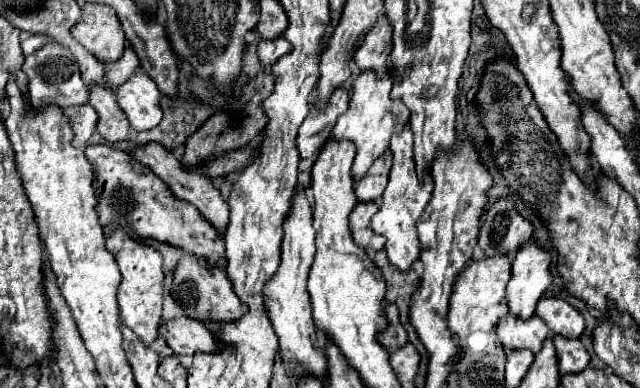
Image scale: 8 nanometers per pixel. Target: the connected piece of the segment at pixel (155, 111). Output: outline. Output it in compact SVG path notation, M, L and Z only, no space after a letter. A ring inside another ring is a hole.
M135 73L115 95L135 131L147 131L159 125L163 117L161 91L149 75Z

